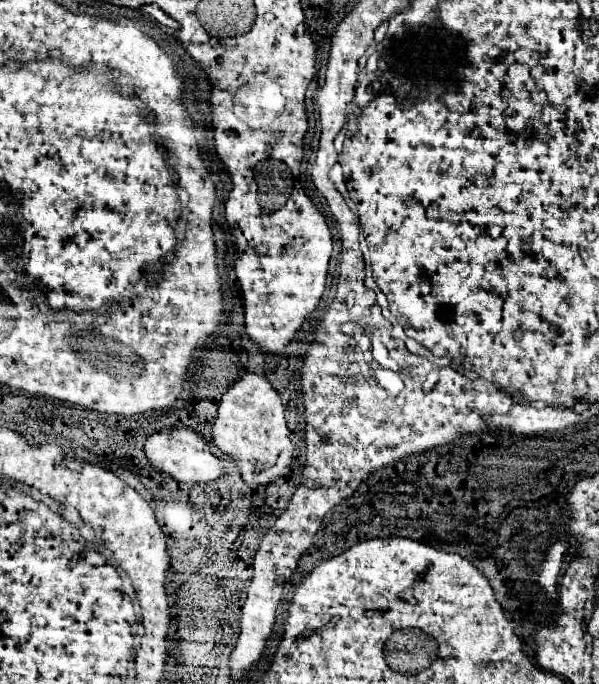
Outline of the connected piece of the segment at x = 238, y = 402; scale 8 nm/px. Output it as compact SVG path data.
M251 372L243 374L243 378L235 382L221 400L219 414L215 418L215 446L235 462L241 480L253 490L289 474L293 444L289 440L283 412L285 408L279 392L273 390L267 378Z

